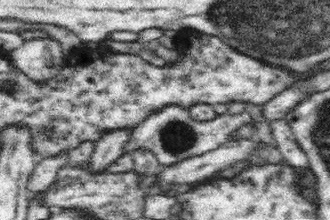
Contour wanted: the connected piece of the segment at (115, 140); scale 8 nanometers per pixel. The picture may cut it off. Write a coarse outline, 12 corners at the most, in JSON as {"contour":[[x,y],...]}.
{"contour":[[117,128],[97,142],[91,169],[105,172],[133,136],[133,128]]}

